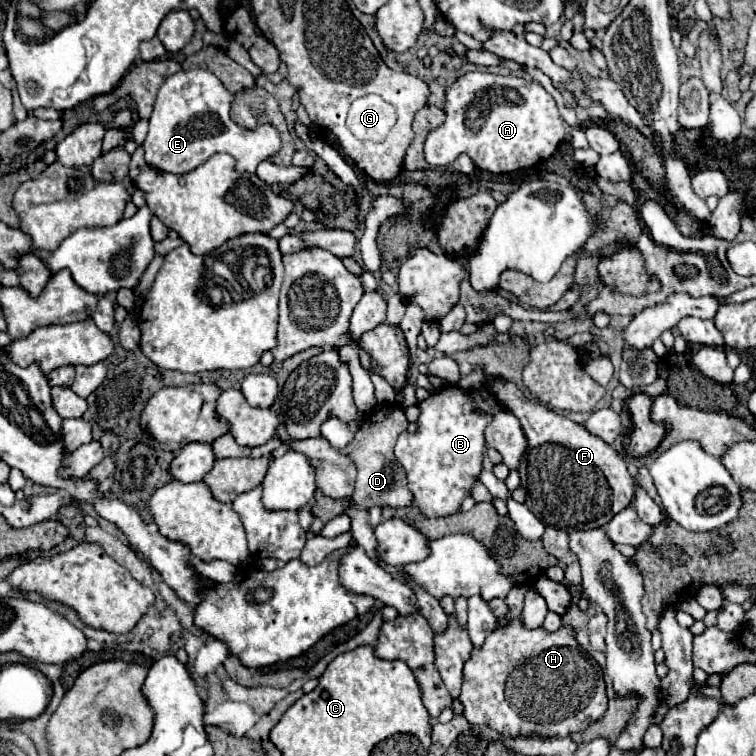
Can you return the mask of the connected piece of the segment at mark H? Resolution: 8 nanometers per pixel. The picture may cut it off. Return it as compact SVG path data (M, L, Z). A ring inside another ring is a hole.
M521 620L495 628L481 648L473 648L471 660L467 660L463 668L463 688L459 700L465 708L463 716L467 722L493 728L507 738L569 736L573 732L583 732L587 724L601 720L607 710L603 672L599 664L577 644L573 630L565 626L557 632L547 632L543 628L529 630Z

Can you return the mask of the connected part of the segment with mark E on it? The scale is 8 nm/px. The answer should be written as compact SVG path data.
M185 70L169 76L157 94L155 110L149 118L149 132L143 142L145 160L159 170L171 174L187 174L207 162L215 152L229 154L241 172L253 174L257 164L279 150L281 140L271 124L255 130L241 128L229 116L233 94L209 70Z

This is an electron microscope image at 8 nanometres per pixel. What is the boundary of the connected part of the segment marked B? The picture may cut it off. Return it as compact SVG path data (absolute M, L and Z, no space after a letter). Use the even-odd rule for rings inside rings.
M443 386L437 392L431 392L419 404L417 430L413 434L401 434L395 444L395 458L407 474L407 488L413 494L413 504L419 508L421 516L439 518L453 516L461 510L461 502L471 496L471 488L479 480L483 470L483 450L485 450L485 428L493 420L493 414L481 412L471 394L461 386Z

